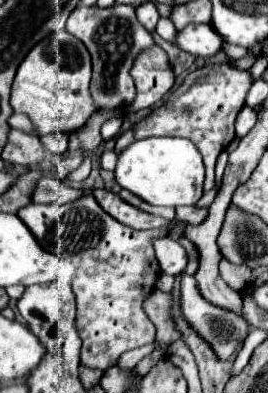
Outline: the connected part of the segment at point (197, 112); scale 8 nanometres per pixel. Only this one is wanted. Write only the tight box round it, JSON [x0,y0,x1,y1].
[116,65,252,190]

